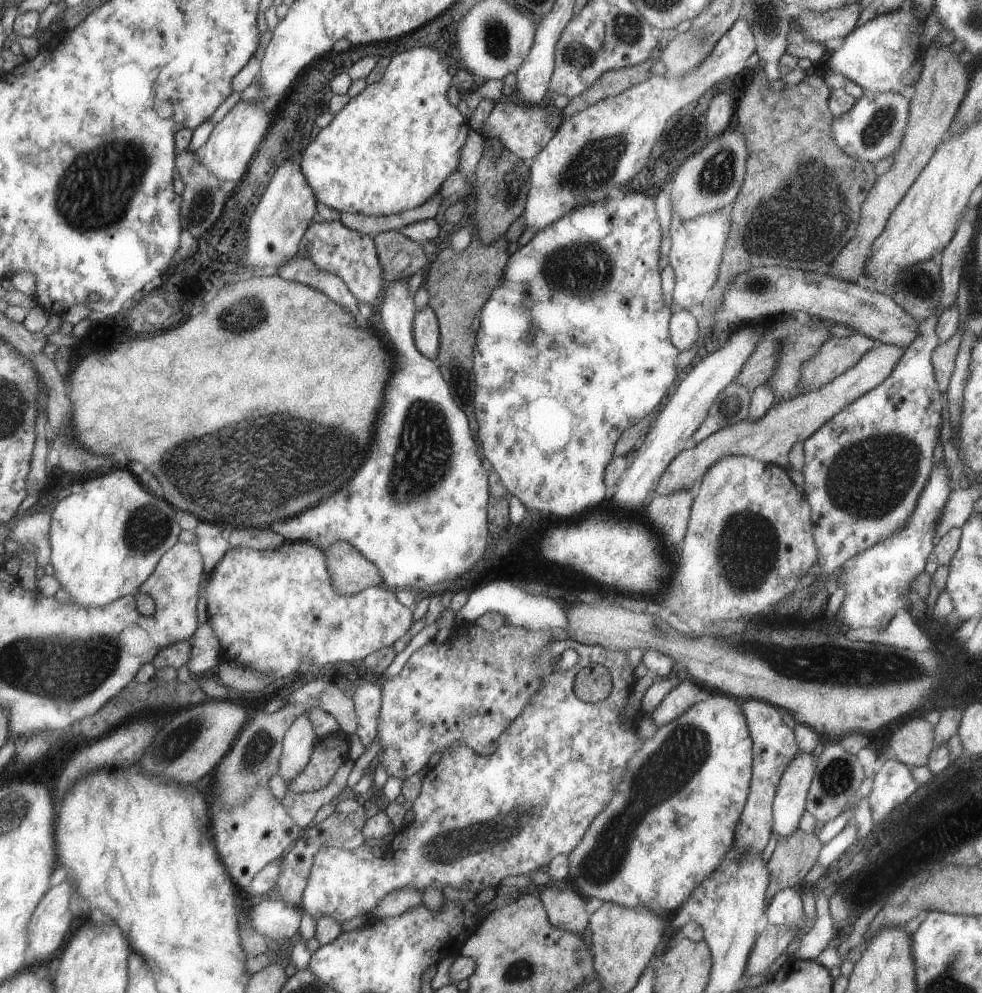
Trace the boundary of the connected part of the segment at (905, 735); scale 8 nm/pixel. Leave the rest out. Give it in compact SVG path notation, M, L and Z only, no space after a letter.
M925 718L908 720L888 742L891 757L909 767L926 765L935 747L934 735L934 725Z

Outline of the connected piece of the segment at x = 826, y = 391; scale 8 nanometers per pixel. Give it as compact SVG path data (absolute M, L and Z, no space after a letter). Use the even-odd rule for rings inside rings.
M878 343L864 354L852 368L849 368L843 375L837 376L831 383L825 384L818 390L804 393L803 396L796 395L789 399L782 399L762 418L756 420L746 418L725 426L700 441L693 448L684 449L661 474L655 494L669 495L676 491L692 490L698 480L712 466L712 463L718 462L722 457L728 455L748 455L760 459L762 462L789 469L790 449L797 442L803 443L851 402L884 382L884 379L888 378L888 375L895 369L904 351L894 345Z

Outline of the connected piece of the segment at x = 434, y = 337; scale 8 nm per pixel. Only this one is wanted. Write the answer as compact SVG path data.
M429 304L423 310L415 313L415 345L429 359L436 360L438 357L439 331L439 319L435 310Z

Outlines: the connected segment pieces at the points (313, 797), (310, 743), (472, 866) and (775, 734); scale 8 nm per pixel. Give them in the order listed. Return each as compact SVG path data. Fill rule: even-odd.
M348 759L346 764L342 766L332 777L330 784L327 787L317 791L310 791L308 793L295 793L289 789L283 799L283 805L288 810L288 814L298 823L300 828L306 830L314 824L314 816L322 806L328 804L336 798L339 794L342 794L344 788L346 788L346 780L354 768L355 761Z
M308 713L298 716L288 727L282 739L283 751L277 772L286 784L306 768L318 736L318 730L312 724Z
M570 638L563 639L562 642L556 642L556 644L550 643L544 649L540 649L538 656L535 658L535 664L540 666L537 675L541 678L542 685L531 696L530 704L511 722L510 728L500 734L498 748L495 752L484 756L462 743L448 745L448 748L445 748L445 751L440 753L431 763L429 771L424 776L420 794L416 800L413 800L411 809L414 811L414 820L395 834L392 842L386 846L386 854L382 858L374 856L368 844L362 844L362 846L351 851L343 851L336 847L322 847L315 854L309 881L303 892L300 906L304 914L310 914L316 921L323 916L332 917L342 924L344 920L352 920L358 914L368 916L371 910L386 894L403 888L417 888L424 893L424 890L429 886L442 890L444 886L450 885L457 886L460 890L477 890L477 892L481 892L489 887L500 886L500 881L504 880L507 876L516 876L519 874L530 875L530 872L547 866L559 855L568 855L572 850L580 846L581 841L588 830L590 830L590 826L592 826L595 818L611 804L613 797L617 793L617 789L627 774L628 762L634 754L643 748L644 741L646 740L644 737L640 738L638 732L632 730L634 728L632 722L626 722L622 718L622 710L626 708L626 704L630 700L630 686L634 684L634 666L630 664L627 652L625 650L613 651L600 645L583 645ZM568 649L575 650L579 654L580 660L570 670L565 670L564 672L548 670L548 656L560 654ZM592 664L606 666L611 672L613 682L612 691L609 696L596 703L580 700L574 690L577 684L576 674L585 666Z
M750 698L740 702L740 710L745 716L753 742L753 767L750 792L735 828L734 847L743 853L762 853L773 832L773 800L780 777L800 747L793 729L784 722L783 709Z

